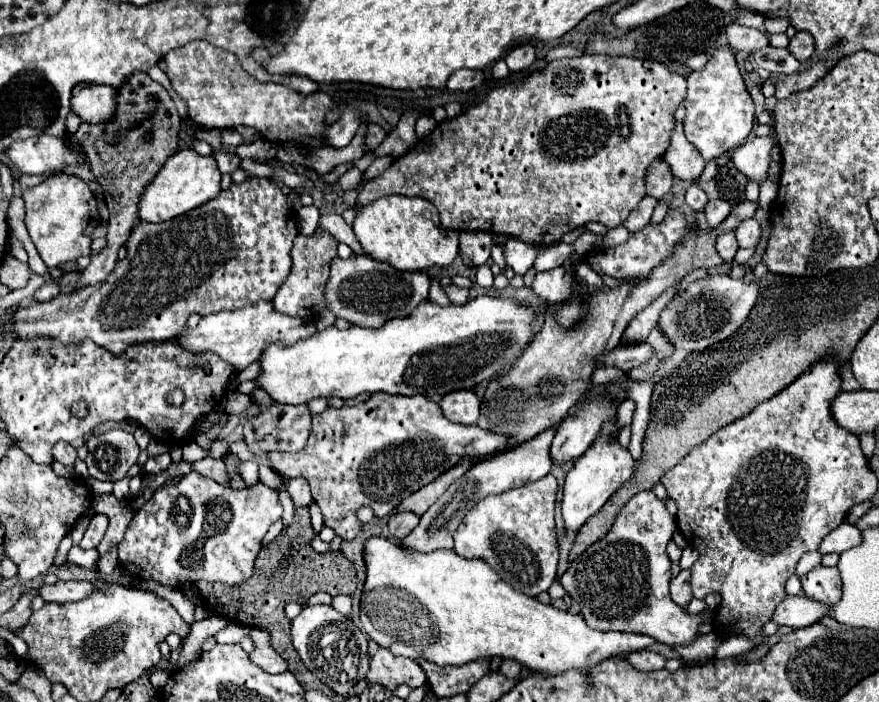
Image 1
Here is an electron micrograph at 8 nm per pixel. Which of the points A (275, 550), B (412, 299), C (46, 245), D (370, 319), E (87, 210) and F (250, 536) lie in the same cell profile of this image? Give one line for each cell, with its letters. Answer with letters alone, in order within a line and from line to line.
A
B D
C E
F

